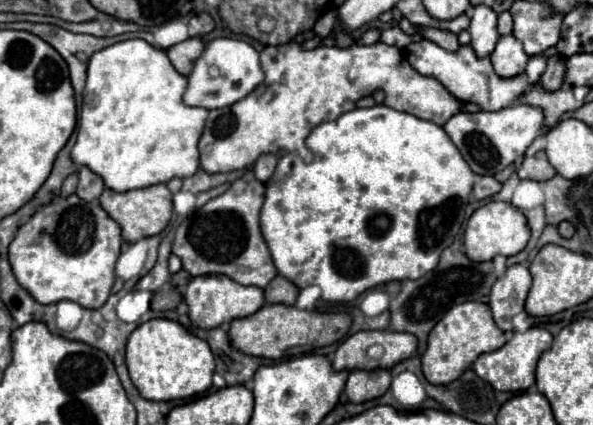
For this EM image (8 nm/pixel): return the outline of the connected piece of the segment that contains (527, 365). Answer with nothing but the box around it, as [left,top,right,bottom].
[473,327,553,393]

